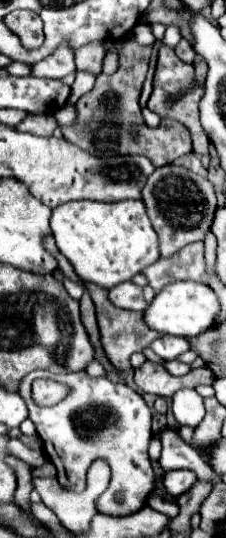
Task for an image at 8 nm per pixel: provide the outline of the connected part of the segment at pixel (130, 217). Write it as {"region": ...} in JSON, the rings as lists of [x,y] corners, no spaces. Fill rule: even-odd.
{"region":[[[92,200],[70,202],[52,210],[50,228],[58,250],[68,258],[76,276],[86,284],[92,282],[106,290],[124,280],[132,280],[134,274],[160,258],[156,232],[150,226],[142,200],[124,200],[114,204]]]}

